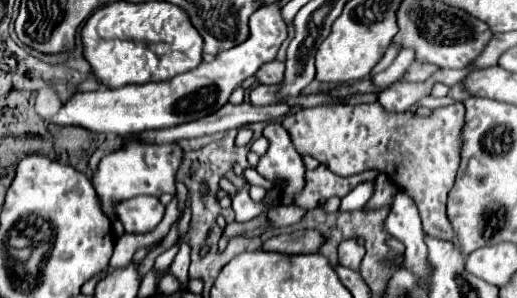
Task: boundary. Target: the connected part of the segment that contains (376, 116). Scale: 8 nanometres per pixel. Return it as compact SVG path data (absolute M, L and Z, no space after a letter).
M369 102L303 108L295 114L287 114L281 124L301 156L309 154L317 158L335 174L351 176L371 168L387 174L417 202L423 230L429 236L452 241L453 228L447 220L445 206L461 162L463 122L463 104L437 108L429 118L421 118L411 112L389 114L379 102Z

